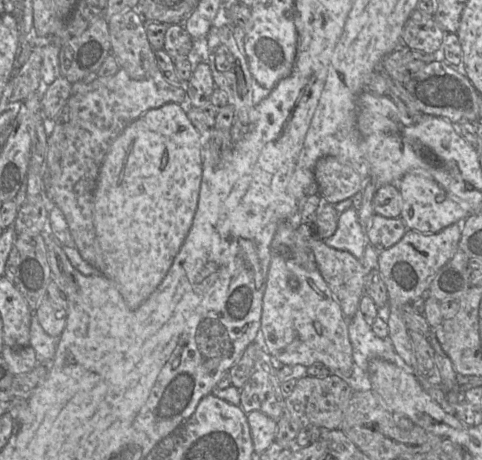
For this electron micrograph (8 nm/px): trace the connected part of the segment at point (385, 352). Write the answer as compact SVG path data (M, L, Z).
M360 309L348 320L348 333L352 345L353 362L364 372L368 372L369 362L381 358L394 363L396 351L389 339L381 339L364 320Z

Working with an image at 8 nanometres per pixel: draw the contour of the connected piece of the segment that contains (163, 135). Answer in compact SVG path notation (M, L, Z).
M179 103L148 110L112 142L95 192L97 270L115 283L129 309L138 309L169 272L192 226L202 174L200 134Z

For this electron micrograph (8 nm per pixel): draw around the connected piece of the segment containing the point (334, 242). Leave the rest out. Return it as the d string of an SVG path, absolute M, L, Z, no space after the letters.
M351 206L341 212L335 233L323 240L328 246L346 250L362 260L368 240L365 229L359 221L358 211Z

